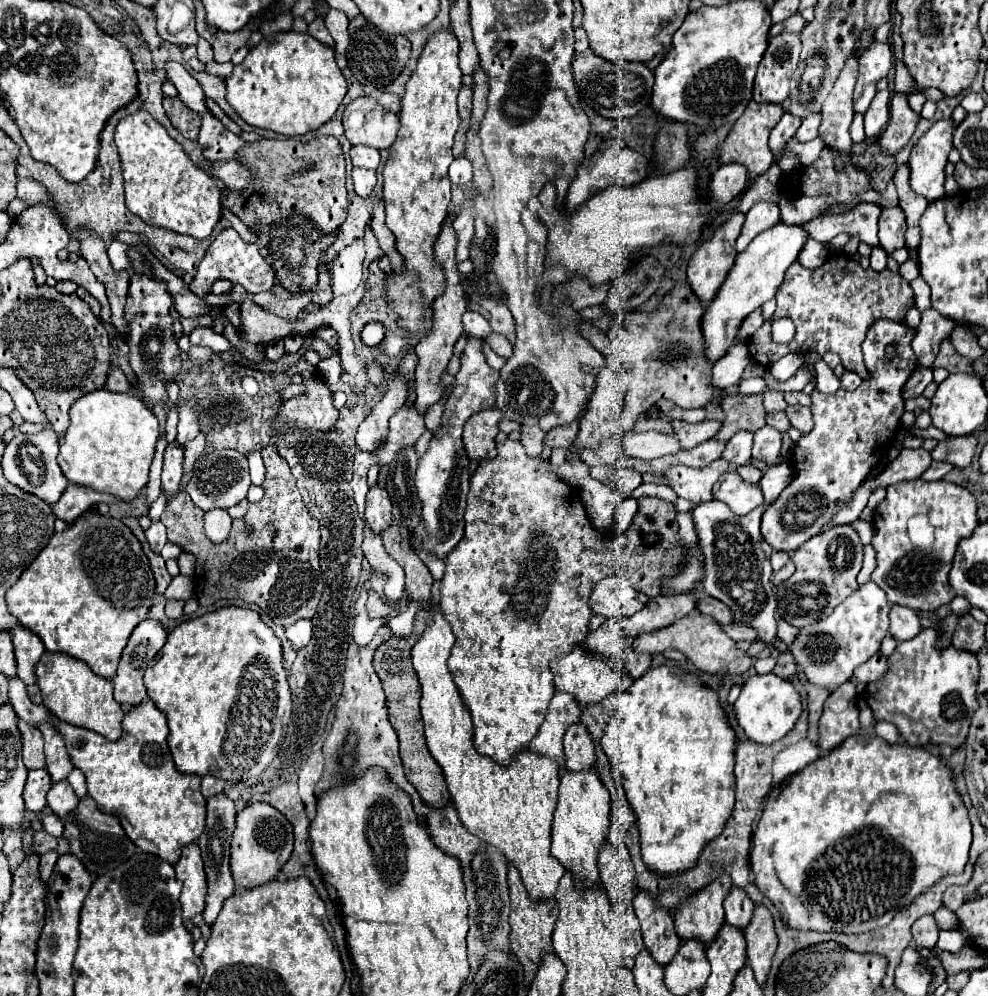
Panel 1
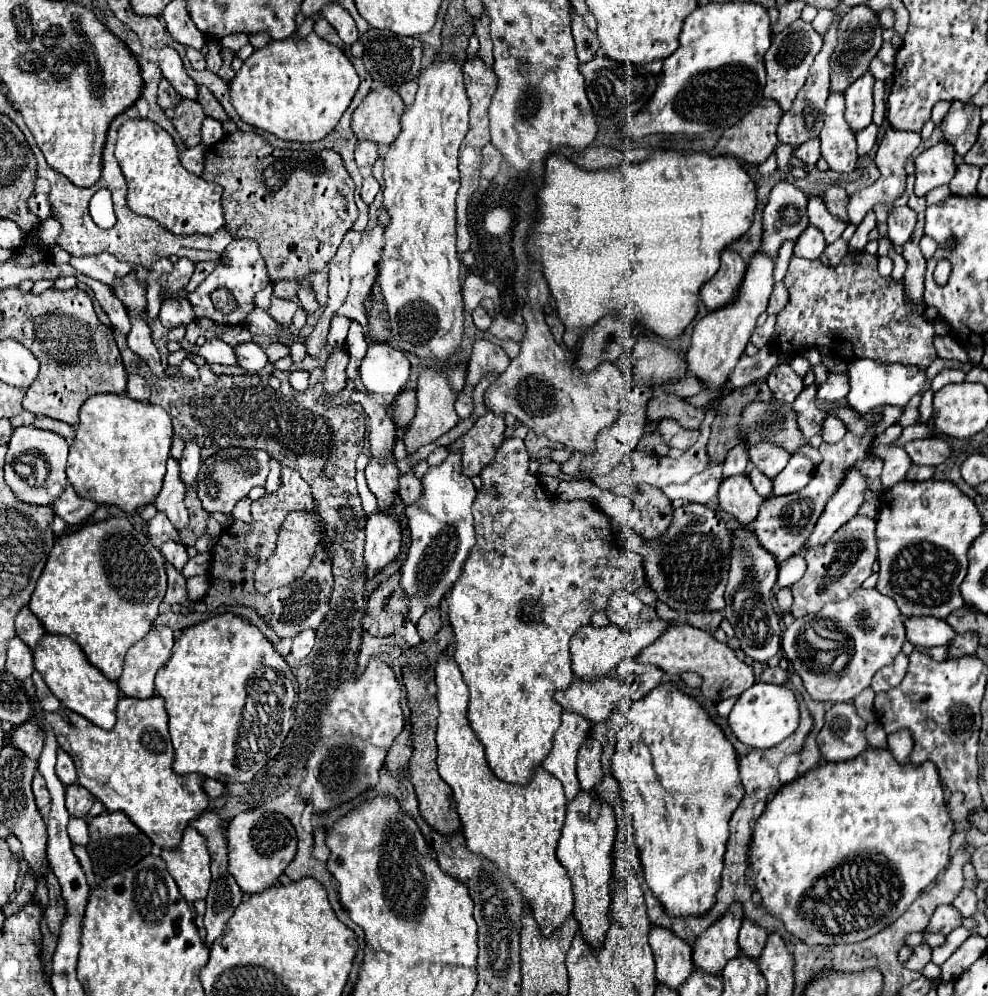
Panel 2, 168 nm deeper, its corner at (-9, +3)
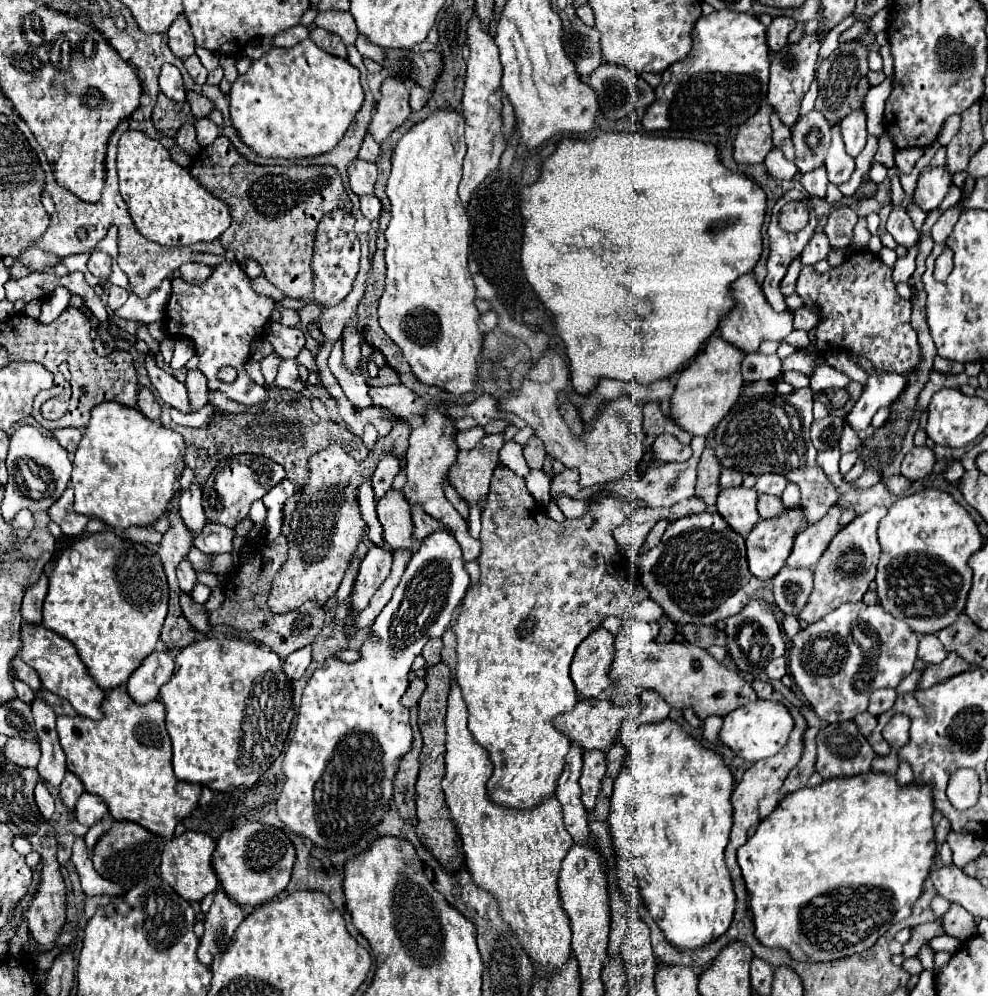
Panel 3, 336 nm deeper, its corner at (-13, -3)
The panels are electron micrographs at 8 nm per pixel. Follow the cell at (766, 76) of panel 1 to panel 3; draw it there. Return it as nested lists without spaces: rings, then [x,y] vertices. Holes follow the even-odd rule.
[[[803,35],[801,41],[787,43],[781,51],[773,53],[773,57],[771,57],[771,81],[769,81],[768,86],[767,103],[773,105],[773,109],[777,111],[779,119],[787,127],[791,127],[797,121],[797,117],[799,117],[801,99],[803,99],[803,95],[807,93],[807,89],[811,85],[819,47],[821,47],[821,43],[815,37]]]

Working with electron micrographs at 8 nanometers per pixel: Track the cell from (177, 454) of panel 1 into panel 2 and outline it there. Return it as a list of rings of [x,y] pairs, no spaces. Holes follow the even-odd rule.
[[[169,459],[163,489],[157,495],[155,505],[161,513],[167,515],[167,519],[173,523],[175,529],[185,529],[185,525],[189,523],[189,513],[183,503],[183,497],[185,497],[185,485],[179,477],[179,463],[175,459]]]

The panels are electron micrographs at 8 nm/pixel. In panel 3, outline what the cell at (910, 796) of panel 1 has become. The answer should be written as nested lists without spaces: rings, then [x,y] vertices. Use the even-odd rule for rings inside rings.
[[[867,771],[785,795],[737,851],[751,897],[755,937],[767,947],[787,949],[797,961],[833,961],[863,953],[891,925],[909,917],[937,853],[931,791],[933,785],[899,785],[893,773]]]

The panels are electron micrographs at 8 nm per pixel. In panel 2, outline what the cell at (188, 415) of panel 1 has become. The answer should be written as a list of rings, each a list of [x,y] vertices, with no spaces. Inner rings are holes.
[[[189,441],[185,445],[185,451],[183,451],[183,457],[179,461],[181,465],[181,481],[185,483],[185,487],[197,487],[197,471],[201,467],[201,457],[199,457],[199,447],[195,441]]]

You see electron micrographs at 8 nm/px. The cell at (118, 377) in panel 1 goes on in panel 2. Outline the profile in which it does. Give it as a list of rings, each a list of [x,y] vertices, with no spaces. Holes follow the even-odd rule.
[[[129,375],[129,383],[127,383],[127,395],[131,399],[137,399],[137,401],[149,401],[149,385],[147,385],[147,379],[139,377],[139,375]]]

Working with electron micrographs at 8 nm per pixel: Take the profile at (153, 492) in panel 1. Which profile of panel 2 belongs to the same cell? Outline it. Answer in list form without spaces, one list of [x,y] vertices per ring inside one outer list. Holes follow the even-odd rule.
[[[167,563],[167,577],[169,577],[169,587],[167,587],[167,595],[165,595],[165,603],[167,605],[183,605],[183,607],[189,607],[193,609],[193,601],[187,599],[187,587],[185,587],[185,577],[181,575],[181,571],[173,569],[169,563]]]

